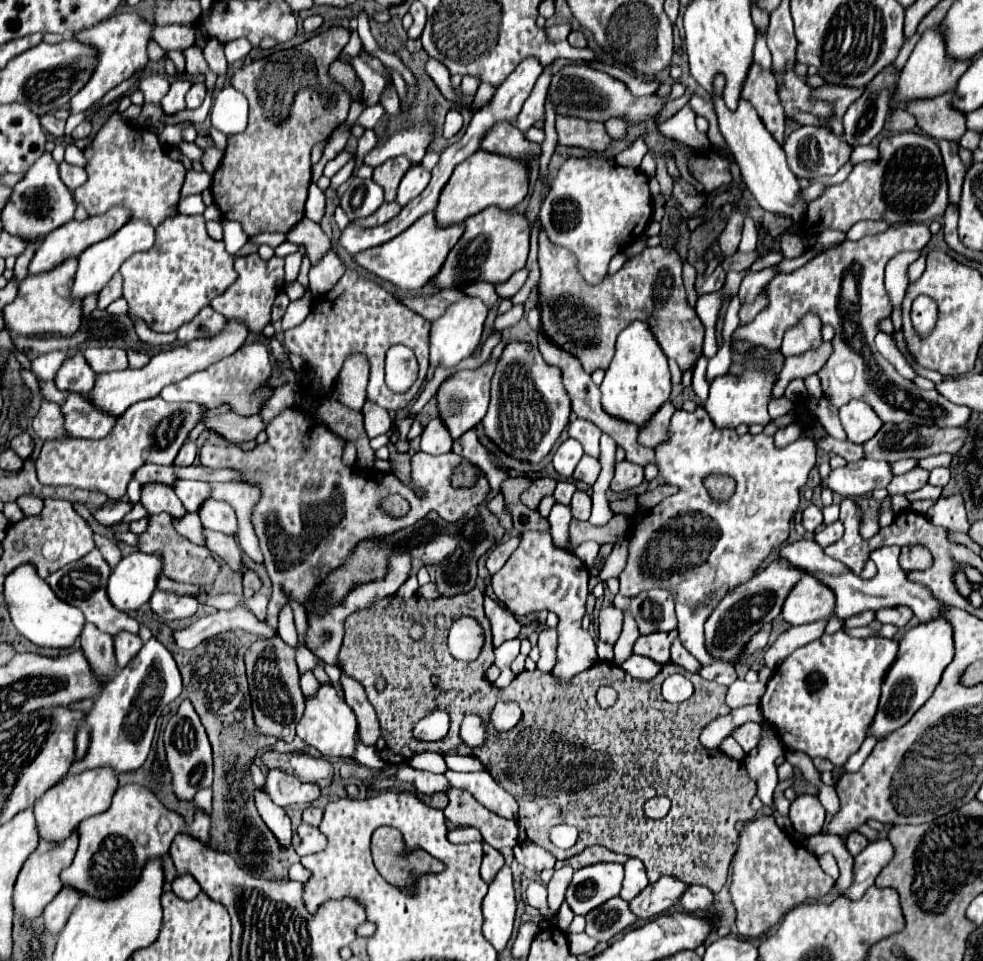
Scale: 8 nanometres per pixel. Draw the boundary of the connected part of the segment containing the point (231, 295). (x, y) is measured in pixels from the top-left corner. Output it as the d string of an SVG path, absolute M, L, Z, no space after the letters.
M251 253L235 259L235 271L239 273L239 279L223 295L215 297L211 301L211 307L229 319L245 323L245 327L253 335L261 335L263 327L271 323L271 305L279 295L279 291L283 289L283 279L285 279L283 259L273 255L269 261L265 261L259 257L259 253Z

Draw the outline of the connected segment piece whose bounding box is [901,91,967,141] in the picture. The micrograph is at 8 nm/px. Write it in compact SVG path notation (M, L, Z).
M951 93L939 95L935 99L923 99L923 101L911 101L907 105L901 105L901 109L907 109L917 117L917 125L931 137L937 139L949 139L959 141L961 135L967 131L965 125L965 113L957 113L953 105L949 105Z

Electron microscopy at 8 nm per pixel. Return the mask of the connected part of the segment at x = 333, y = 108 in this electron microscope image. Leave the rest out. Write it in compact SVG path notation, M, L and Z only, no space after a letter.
M333 25L323 33L313 35L295 49L277 51L265 59L253 61L247 67L241 67L233 77L231 85L249 99L249 125L243 133L231 135L221 167L213 175L213 197L225 219L239 221L243 231L251 237L263 231L287 233L297 221L303 219L303 207L307 199L307 189L311 183L311 163L309 155L313 145L329 137L329 133L345 121L351 97L343 89L331 83L327 71L329 63L339 57L343 47L351 37L351 29Z

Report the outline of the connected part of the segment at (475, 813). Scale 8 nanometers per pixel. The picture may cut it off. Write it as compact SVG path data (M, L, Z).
M450 788L446 795L449 805L445 807L445 817L457 827L475 827L481 831L483 839L495 849L515 847L517 843L517 823L513 819L503 819L481 803L477 803L467 791Z

